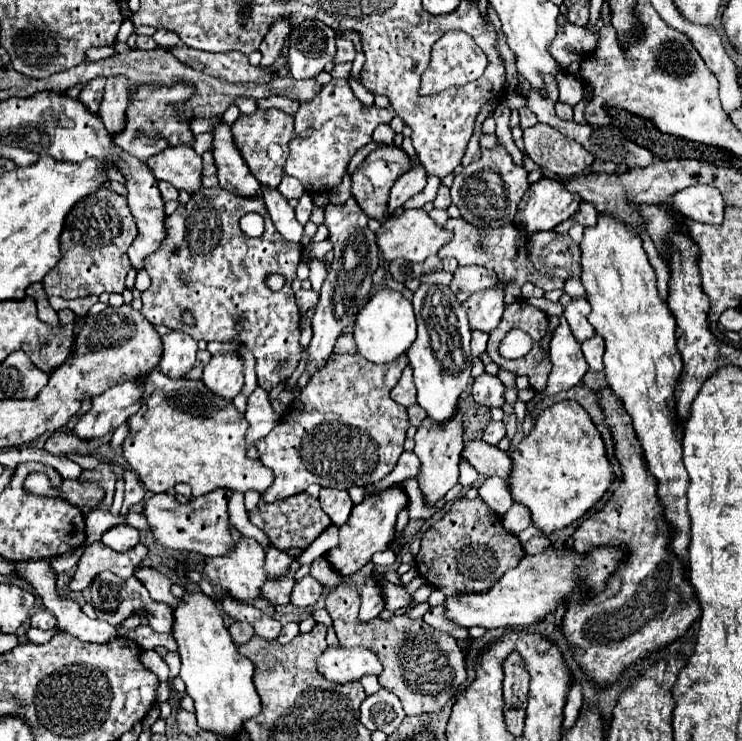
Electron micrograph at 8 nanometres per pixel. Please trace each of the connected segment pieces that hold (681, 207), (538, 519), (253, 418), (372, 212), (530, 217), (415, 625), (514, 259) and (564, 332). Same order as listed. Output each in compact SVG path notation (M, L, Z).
M693 185L673 195L673 209L699 223L721 223L725 203L715 187Z
M559 401L543 409L533 431L517 445L511 459L511 495L515 503L529 507L533 525L543 533L561 531L581 519L603 499L615 481L601 433L577 401Z
M257 387L251 397L247 399L247 411L245 411L245 419L249 421L249 429L245 435L245 443L247 443L247 457L249 459L257 459L259 461L259 451L257 451L257 441L263 439L277 423L277 415L271 409L267 391L263 391L261 387Z
M385 145L385 147L379 147L375 149L359 167L357 171L353 173L351 181L353 181L353 187L351 187L351 193L353 197L357 199L359 207L373 219L387 219L389 213L387 213L387 201L389 201L389 189L393 187L393 183L397 181L399 175L403 175L403 171L407 171L409 167L409 155L401 149L401 147L395 147L395 145Z
M541 177L537 183L531 183L523 195L515 223L523 223L527 233L549 231L573 217L581 201L583 199L577 193L567 191L561 181Z
M351 585L335 587L325 597L325 609L329 611L335 633L343 647L365 647L371 649L379 661L383 661L385 671L379 675L379 683L395 693L407 715L423 715L441 711L451 699L463 691L467 681L465 657L451 635L431 631L427 623L413 621L405 615L393 615L391 619L371 619L367 623L359 621L359 593Z
M461 217L459 219L449 219L445 223L445 229L453 233L453 239L449 243L445 243L439 249L439 257L453 257L459 261L459 265L483 265L491 271L497 273L499 277L499 285L505 291L505 303L513 303L521 299L521 287L523 283L531 281L537 287L541 287L543 291L553 291L553 289L563 289L565 281L559 277L547 277L547 275L539 275L533 267L531 261L527 259L527 239L519 235L515 225L505 225L499 229L477 229L471 227L469 223L465 223Z
M559 315L559 327L553 331L551 339L551 363L553 369L547 379L545 393L557 395L559 391L569 391L575 387L587 371L587 363L581 353L581 345L573 339L565 315Z

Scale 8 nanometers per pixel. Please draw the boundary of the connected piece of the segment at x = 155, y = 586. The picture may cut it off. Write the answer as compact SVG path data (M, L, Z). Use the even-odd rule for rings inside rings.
M141 567L135 571L135 577L147 587L153 601L161 601L161 603L169 605L171 609L175 609L181 603L181 599L171 593L171 579L167 575L159 573L151 567Z

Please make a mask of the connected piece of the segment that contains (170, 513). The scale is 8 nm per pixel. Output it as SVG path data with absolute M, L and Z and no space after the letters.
M215 489L211 491L211 495L195 497L187 505L181 505L175 497L167 493L159 493L145 501L143 515L147 517L153 537L163 547L179 549L179 551L195 551L205 557L217 557L217 555L225 555L229 547L233 547L235 541L239 539L239 531L229 525L229 513L227 513L229 497L231 491Z

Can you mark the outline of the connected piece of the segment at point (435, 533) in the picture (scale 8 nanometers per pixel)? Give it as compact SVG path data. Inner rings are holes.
M467 497L455 499L449 511L437 519L421 537L423 545L417 559L419 573L427 583L441 589L445 595L483 593L495 577L501 577L511 567L517 567L525 551L521 541L505 531L501 517L489 511L481 497L469 501Z

